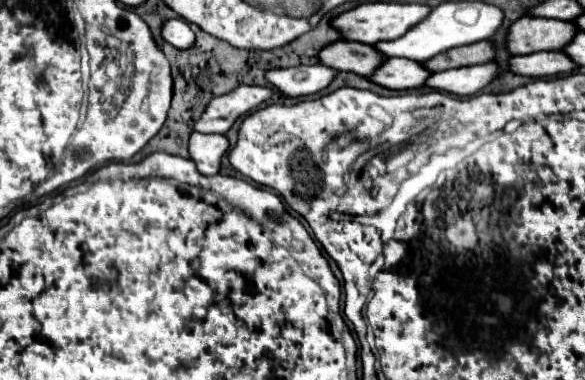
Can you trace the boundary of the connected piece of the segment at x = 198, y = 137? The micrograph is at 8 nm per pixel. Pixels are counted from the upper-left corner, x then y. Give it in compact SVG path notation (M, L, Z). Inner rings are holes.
M198 131L190 135L188 151L202 175L220 173L220 161L228 153L228 149L230 149L230 143L224 135L206 135Z

